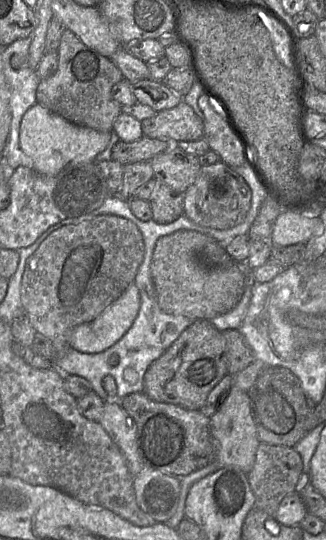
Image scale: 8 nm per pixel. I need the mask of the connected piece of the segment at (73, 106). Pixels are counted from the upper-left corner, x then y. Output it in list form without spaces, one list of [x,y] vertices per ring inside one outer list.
[[[65,29],[58,48],[58,68],[51,77],[40,81],[36,100],[73,124],[110,133],[115,119],[122,113],[122,106],[112,97],[112,87],[123,79],[111,58],[88,48],[73,32]]]

